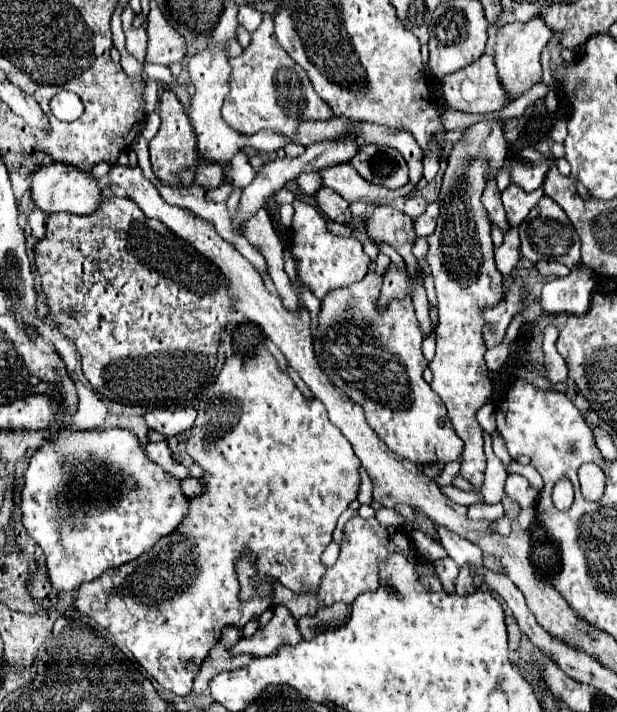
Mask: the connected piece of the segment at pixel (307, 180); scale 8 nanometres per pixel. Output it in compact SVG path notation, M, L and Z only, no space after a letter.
M312 171L312 173L302 173L298 179L296 179L298 187L302 185L302 191L306 195L314 195L316 189L322 187L322 181L320 181L320 171Z

